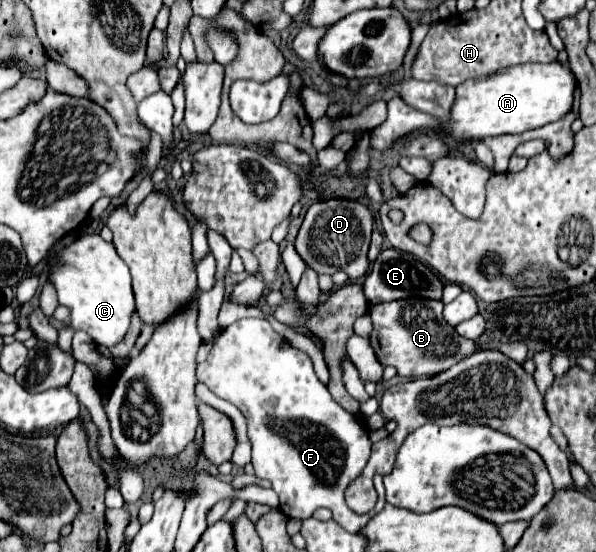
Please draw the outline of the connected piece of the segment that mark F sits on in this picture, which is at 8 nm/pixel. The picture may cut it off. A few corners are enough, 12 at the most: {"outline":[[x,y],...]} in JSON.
{"outline":[[268,321],[228,325],[198,381],[246,417],[254,471],[280,511],[326,507],[344,489],[368,427]]}

